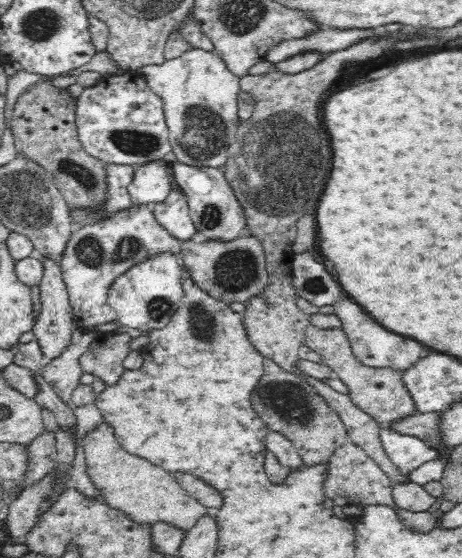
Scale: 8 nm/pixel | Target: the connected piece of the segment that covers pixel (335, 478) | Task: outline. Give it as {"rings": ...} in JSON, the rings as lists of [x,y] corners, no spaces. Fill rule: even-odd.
{"rings":[[[348,440],[329,458],[323,478],[323,494],[339,506],[390,504],[394,506],[393,481],[383,469],[359,446]]]}

